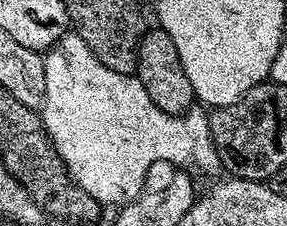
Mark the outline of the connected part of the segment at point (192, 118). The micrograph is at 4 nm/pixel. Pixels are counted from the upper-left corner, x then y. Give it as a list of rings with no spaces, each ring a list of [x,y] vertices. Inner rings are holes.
[[[73,31],[60,37],[51,46],[43,57],[43,66],[47,82],[41,116],[47,136],[55,144],[55,152],[66,165],[67,174],[100,206],[128,205],[143,190],[149,167],[158,161],[167,161],[176,167],[184,166],[184,161],[199,161],[203,169],[220,168],[219,156],[211,138],[211,119],[206,108],[192,107],[178,115],[161,111],[161,107],[149,99],[149,91],[145,91],[138,76],[118,73],[105,67],[105,63],[101,63],[93,51],[89,51],[85,39]]]

